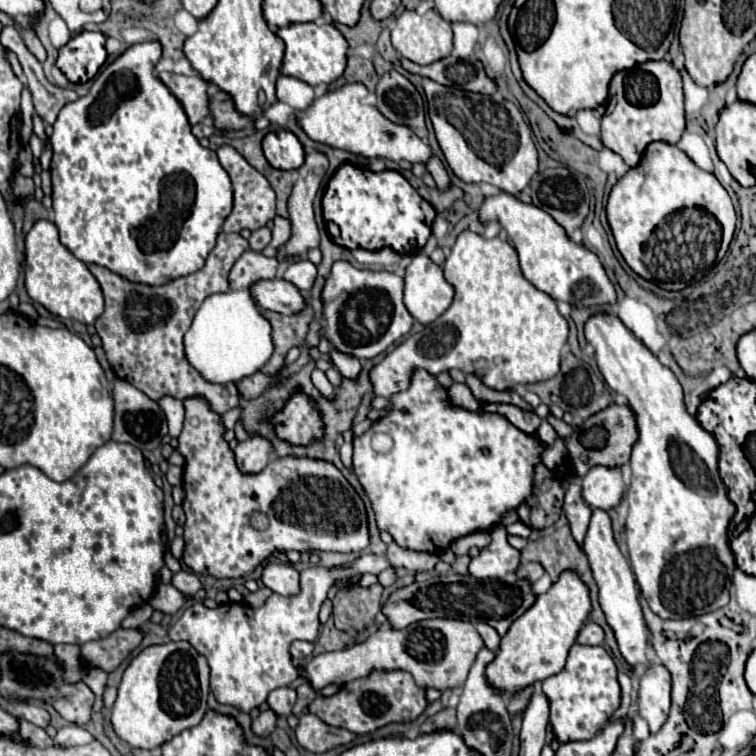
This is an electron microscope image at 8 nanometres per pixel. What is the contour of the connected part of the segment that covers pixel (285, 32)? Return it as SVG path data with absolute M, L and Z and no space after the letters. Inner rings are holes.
M292 23L288 27L280 27L276 31L276 35L282 37L282 41L286 43L286 53L284 53L284 61L282 61L282 69L280 69L282 75L296 77L296 79L316 87L320 83L330 83L344 73L348 41L334 25L330 25L330 23L322 23L322 25Z

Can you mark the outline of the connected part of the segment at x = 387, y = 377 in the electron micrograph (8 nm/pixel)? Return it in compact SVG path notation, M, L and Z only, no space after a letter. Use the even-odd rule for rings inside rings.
M462 231L442 269L446 281L456 291L452 305L434 323L426 325L420 333L408 337L402 345L388 353L380 365L370 371L376 395L392 397L400 391L406 391L410 387L412 375L418 369L424 369L430 375L460 369L464 375L476 375L488 389L496 391L548 381L558 375L560 353L568 339L568 321L558 313L556 303L550 295L538 291L530 281L524 279L518 267L518 255L508 241L500 237L486 241L478 233Z

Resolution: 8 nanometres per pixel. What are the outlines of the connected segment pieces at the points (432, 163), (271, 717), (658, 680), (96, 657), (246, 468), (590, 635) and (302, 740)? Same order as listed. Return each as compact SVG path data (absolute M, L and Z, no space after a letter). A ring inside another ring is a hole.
M436 155L428 159L428 163L426 163L426 171L434 177L434 181L436 181L438 189L448 189L448 185L450 185L448 173L446 173L446 169L444 169L442 161L440 161Z
M268 709L252 721L252 733L256 737L268 737L274 731L274 725L276 725L276 715Z
M652 665L640 677L638 709L650 733L656 733L666 723L670 711L670 675L664 665Z
M116 629L100 641L84 643L80 647L80 661L86 667L98 667L112 673L142 643L142 639L144 633L140 629Z
M262 437L248 439L240 445L236 445L232 451L234 451L236 467L246 475L256 475L256 473L264 471L272 457L272 447Z
M586 623L586 625L580 629L576 641L578 641L580 645L602 645L602 643L604 643L604 631L602 631L602 627L596 625L596 623Z
M304 713L300 715L300 723L296 727L296 739L304 749L312 753L326 753L340 745L352 743L356 735L350 733L348 729L340 729L324 723L314 713Z

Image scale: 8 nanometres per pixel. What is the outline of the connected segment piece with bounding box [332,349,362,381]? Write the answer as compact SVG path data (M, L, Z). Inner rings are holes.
M332 349L332 363L336 363L338 371L340 371L346 379L352 379L352 381L356 381L358 375L360 375L360 371L362 371L362 365L360 365L358 359L354 359L354 357L350 357L350 355L344 355L344 353L338 353L338 351L334 351L334 349Z

